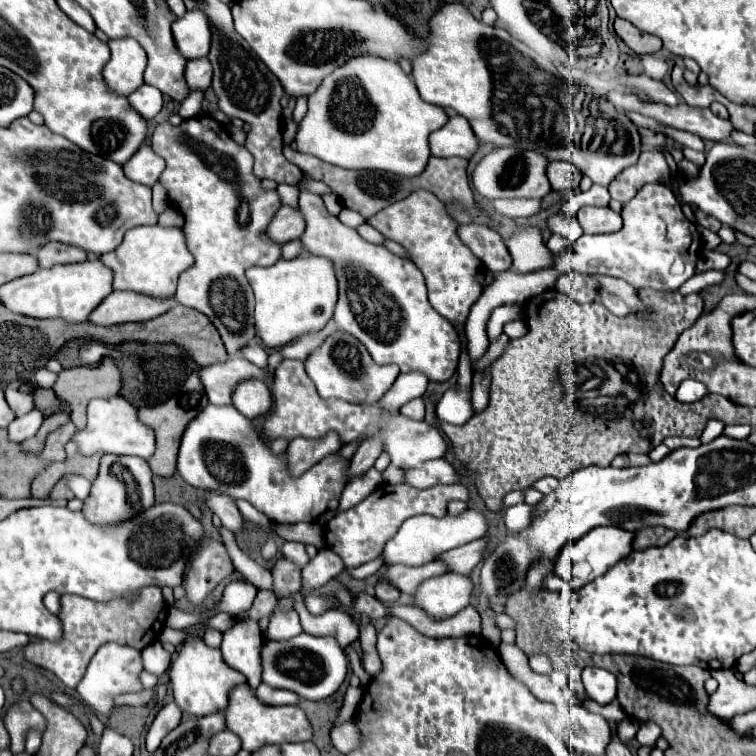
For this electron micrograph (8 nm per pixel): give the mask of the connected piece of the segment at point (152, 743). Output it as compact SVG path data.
M176 703L164 705L164 707L158 711L156 719L152 721L152 725L150 725L148 733L146 733L146 749L148 749L150 753L156 751L158 745L160 745L160 741L162 741L162 737L168 735L168 733L180 723L180 719L182 719L182 713L180 713L180 709L178 709Z

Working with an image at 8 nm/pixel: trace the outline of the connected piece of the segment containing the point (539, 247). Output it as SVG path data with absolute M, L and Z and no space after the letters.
M520 225L510 239L508 251L512 255L512 269L518 273L530 273L552 265L552 252L546 247L538 227Z

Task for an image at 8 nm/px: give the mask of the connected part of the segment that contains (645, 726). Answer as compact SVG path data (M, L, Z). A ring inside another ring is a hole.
M642 723L640 725L640 731L636 733L636 741L640 745L646 745L646 747L652 747L656 745L656 741L660 739L662 735L662 729L656 725L656 723Z

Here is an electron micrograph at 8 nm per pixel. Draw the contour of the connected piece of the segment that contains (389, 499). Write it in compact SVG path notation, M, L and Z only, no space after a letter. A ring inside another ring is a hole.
M384 483L376 487L364 501L356 507L338 513L326 525L325 540L328 549L342 557L346 567L358 567L380 555L384 541L394 537L400 525L414 515L444 517L450 501L468 501L468 489L464 485L436 485L428 489L412 489L408 485Z

